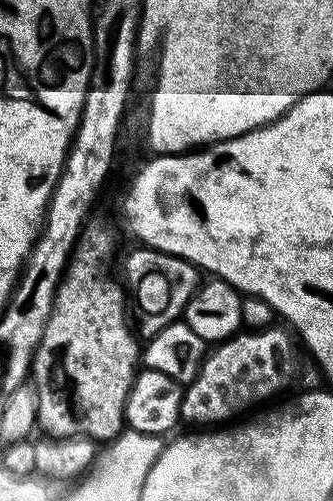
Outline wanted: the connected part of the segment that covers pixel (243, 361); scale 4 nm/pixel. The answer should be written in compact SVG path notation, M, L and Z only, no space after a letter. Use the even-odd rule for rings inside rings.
M271 324L265 328L235 333L217 343L211 349L214 351L211 354L209 351L197 367L198 375L195 376L194 383L185 387L181 421L226 424L229 423L226 422L229 418L280 393L294 378L294 369L298 366L298 350L300 351L295 335L289 329L286 330L281 330L278 324Z

